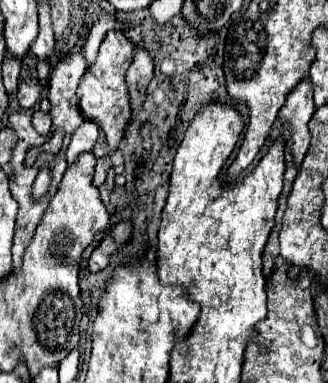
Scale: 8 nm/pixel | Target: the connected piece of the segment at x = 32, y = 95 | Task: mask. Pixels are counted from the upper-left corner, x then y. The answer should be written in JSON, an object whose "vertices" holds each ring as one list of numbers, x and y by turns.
{"vertices":[[26,79,24,83,20,83,18,95,16,95,20,107,22,107,24,111,34,109,34,105,36,105,36,101,38,101,38,97,40,97,40,91,42,91,42,87,38,85,36,79]]}

